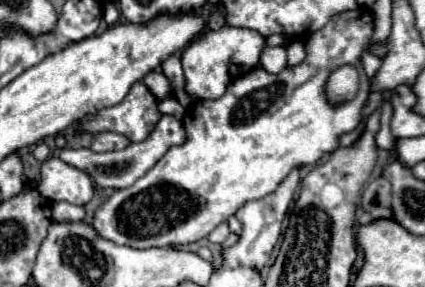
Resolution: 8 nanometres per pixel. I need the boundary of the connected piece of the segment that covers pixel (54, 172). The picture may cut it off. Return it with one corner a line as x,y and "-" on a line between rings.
58,157
46,159
40,169
40,179
28,181
28,187
48,201
68,201
74,205
86,205
94,195
92,179
84,171
64,165

